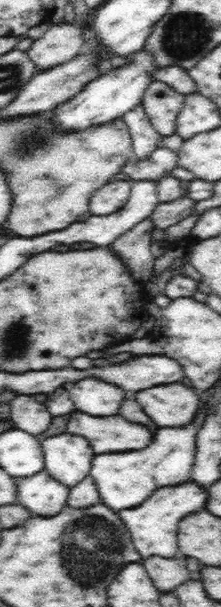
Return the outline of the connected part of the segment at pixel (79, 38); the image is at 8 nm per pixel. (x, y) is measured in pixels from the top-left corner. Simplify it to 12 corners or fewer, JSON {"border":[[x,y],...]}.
{"border":[[73,23],[52,26],[26,51],[40,71],[74,59],[86,46]]}

